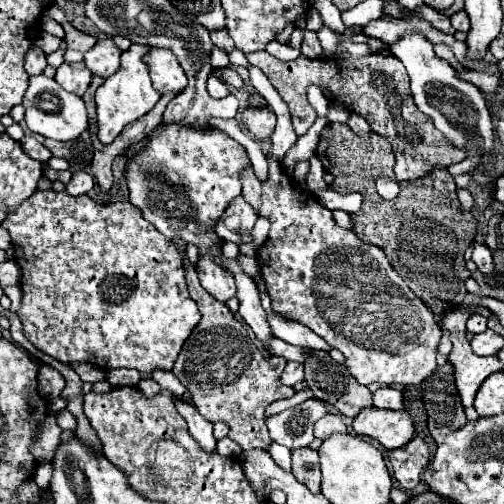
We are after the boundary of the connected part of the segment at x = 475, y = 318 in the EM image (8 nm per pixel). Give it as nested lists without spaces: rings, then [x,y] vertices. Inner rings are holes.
[[[471,315],[467,319],[467,331],[477,335],[477,333],[483,333],[485,329],[487,329],[487,319],[483,315]]]

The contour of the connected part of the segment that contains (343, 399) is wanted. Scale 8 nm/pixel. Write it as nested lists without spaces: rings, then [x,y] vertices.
[[[311,351],[307,359],[305,383],[315,393],[315,399],[337,407],[347,417],[359,415],[361,409],[373,407],[369,387],[363,387],[355,377],[339,363],[335,363],[325,351]]]

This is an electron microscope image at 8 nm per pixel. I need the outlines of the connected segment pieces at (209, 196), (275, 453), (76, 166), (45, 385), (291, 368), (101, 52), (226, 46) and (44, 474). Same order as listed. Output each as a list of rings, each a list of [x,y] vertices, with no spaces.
[[[171,123],[159,135],[153,135],[143,151],[125,161],[125,179],[129,187],[129,201],[141,211],[145,221],[149,221],[169,239],[179,235],[187,245],[197,245],[201,257],[209,253],[211,259],[215,259],[235,277],[239,315],[255,331],[259,341],[267,341],[273,333],[259,301],[259,289],[253,277],[243,273],[239,259],[223,257],[223,241],[213,229],[231,201],[241,195],[241,173],[249,165],[251,161],[245,149],[221,129],[201,129]]]
[[[271,443],[267,451],[269,451],[271,459],[273,459],[281,469],[285,469],[285,471],[289,471],[289,469],[291,469],[291,451],[289,451],[289,449],[285,449],[283,445]]]
[[[85,131],[79,139],[73,139],[71,143],[55,143],[53,139],[45,139],[43,145],[53,153],[53,157],[63,157],[65,161],[69,161],[71,173],[87,171],[91,165],[93,147],[91,147],[89,131]]]
[[[49,365],[39,367],[39,393],[43,397],[59,397],[65,387],[65,379]]]
[[[289,361],[287,367],[285,367],[285,371],[283,371],[283,375],[281,375],[281,381],[285,385],[289,385],[289,387],[295,385],[295,383],[299,383],[299,381],[303,381],[303,365],[299,365],[295,361]]]
[[[103,39],[103,41],[97,41],[93,49],[85,53],[85,65],[93,75],[107,79],[119,69],[119,57],[121,57],[121,51],[113,43],[113,39]]]
[[[219,29],[219,31],[211,31],[211,41],[213,41],[213,45],[215,45],[215,47],[223,49],[227,55],[229,55],[229,53],[235,47],[234,41],[229,36],[228,31],[225,31],[225,29]]]
[[[51,463],[39,465],[39,467],[37,467],[37,471],[35,471],[33,481],[37,483],[37,487],[39,487],[39,491],[41,491],[41,493],[43,493],[43,491],[45,491],[45,487],[49,485],[49,479],[51,479]]]

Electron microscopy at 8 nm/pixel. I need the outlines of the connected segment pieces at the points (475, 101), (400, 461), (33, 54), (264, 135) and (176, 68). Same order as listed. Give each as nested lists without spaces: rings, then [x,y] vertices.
[[[403,33],[403,37],[399,37],[393,45],[389,45],[389,51],[405,65],[409,73],[411,91],[417,109],[429,115],[435,127],[453,145],[463,147],[469,157],[491,155],[495,133],[493,133],[493,123],[483,93],[473,83],[457,79],[455,69],[451,69],[447,61],[435,55],[433,45],[421,33]]]
[[[413,437],[413,441],[405,447],[389,451],[389,461],[393,467],[393,477],[399,481],[401,489],[411,491],[421,481],[425,467],[431,463],[431,455],[425,441]]]
[[[33,47],[27,55],[25,55],[25,71],[29,73],[29,77],[43,73],[43,69],[47,67],[47,59],[45,53],[39,47]]]
[[[249,107],[241,115],[245,129],[255,137],[255,139],[269,139],[271,131],[275,127],[275,115],[269,109],[259,109],[259,107]]]
[[[151,47],[143,61],[149,65],[149,77],[159,93],[181,93],[187,85],[187,77],[169,49]]]

